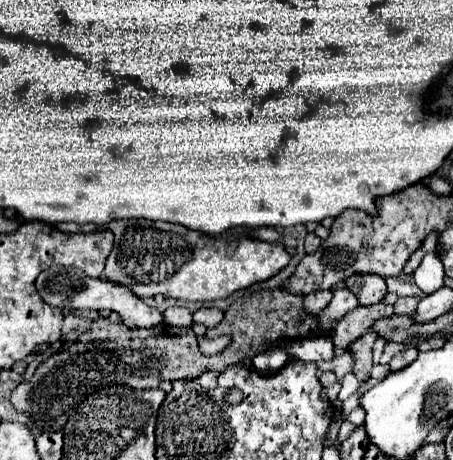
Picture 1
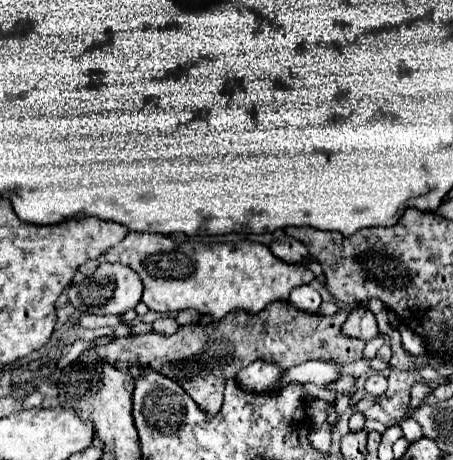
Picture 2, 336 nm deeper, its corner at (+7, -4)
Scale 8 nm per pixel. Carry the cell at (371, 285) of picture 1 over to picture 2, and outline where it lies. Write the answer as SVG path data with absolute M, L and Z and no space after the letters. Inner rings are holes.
M357 306L349 312L349 318L347 322L343 324L343 332L347 336L353 336L353 338L363 338L363 340L371 340L377 336L377 320L375 320L375 314L365 308L365 306Z

